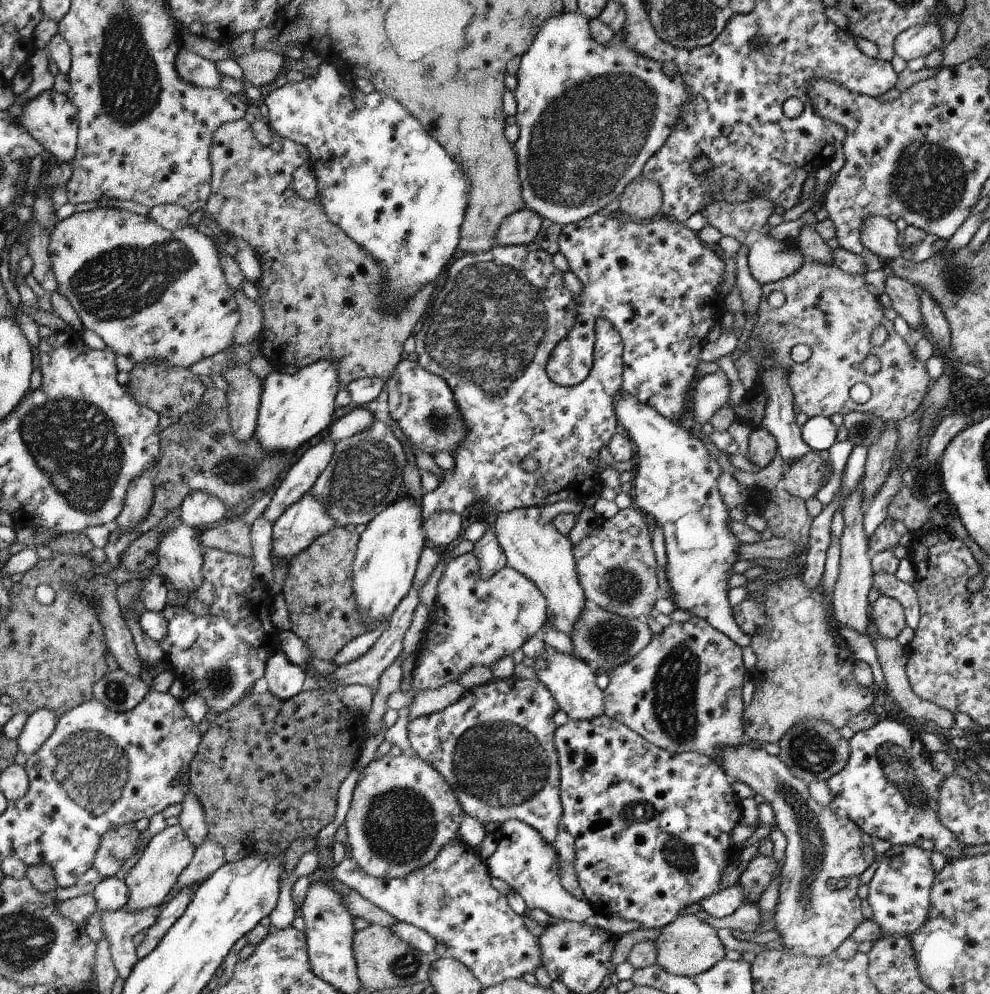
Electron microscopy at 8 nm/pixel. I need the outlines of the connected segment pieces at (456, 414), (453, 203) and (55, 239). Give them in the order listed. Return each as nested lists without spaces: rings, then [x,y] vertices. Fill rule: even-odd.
[[[406,358],[392,370],[385,384],[388,390],[388,406],[391,417],[398,422],[400,430],[430,455],[438,451],[453,452],[463,438],[467,427],[456,404],[454,391],[440,375],[421,367],[419,362]]]
[[[322,61],[318,63],[318,67],[317,76],[304,78],[298,82],[288,82],[268,94],[263,102],[268,107],[266,121],[270,124],[271,130],[276,130],[284,139],[290,139],[308,147],[311,158],[308,162],[310,162],[317,180],[316,198],[323,204],[327,217],[333,223],[336,223],[336,226],[339,226],[348,236],[352,237],[360,246],[363,246],[364,250],[367,250],[375,261],[381,262],[381,265],[385,268],[385,277],[387,278],[383,301],[389,309],[395,311],[398,309],[398,305],[406,302],[407,298],[411,297],[418,289],[434,281],[436,276],[440,276],[442,268],[454,256],[454,252],[457,251],[456,248],[459,248],[459,242],[462,240],[462,224],[467,212],[469,180],[463,173],[461,165],[451,158],[451,155],[447,153],[438,139],[429,133],[423,127],[423,123],[420,123],[419,119],[413,116],[396,99],[384,95],[380,91],[374,90],[366,95],[356,88],[345,86],[337,68],[332,63]]]
[[[100,208],[97,210],[75,212],[70,217],[57,221],[50,236],[51,262],[54,266],[55,277],[59,288],[57,291],[65,296],[76,310],[83,328],[96,332],[114,354],[127,356],[134,363],[156,361],[158,364],[172,364],[190,368],[195,362],[215,355],[217,352],[228,350],[234,344],[235,330],[238,328],[238,311],[234,302],[234,290],[229,286],[223,273],[219,259],[220,250],[216,247],[212,237],[186,225],[183,229],[169,231],[149,216],[137,215],[124,209]]]

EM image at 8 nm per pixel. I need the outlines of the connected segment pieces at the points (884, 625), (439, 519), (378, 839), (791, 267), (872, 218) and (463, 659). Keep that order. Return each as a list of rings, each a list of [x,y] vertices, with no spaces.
[[[884,595],[870,605],[869,618],[878,628],[880,637],[887,639],[896,639],[907,625],[903,606],[895,598]]]
[[[454,511],[434,513],[425,522],[426,537],[431,546],[448,546],[462,535],[462,518]]]
[[[389,752],[371,761],[359,773],[351,807],[345,818],[347,842],[358,870],[374,878],[402,878],[434,861],[443,846],[451,840],[460,839],[458,826],[464,812],[459,802],[456,802],[452,789],[446,784],[443,775],[420,757],[397,756]]]
[[[720,190],[717,196],[717,200],[709,203],[701,213],[706,217],[707,224],[718,228],[723,237],[734,237],[749,248],[749,271],[761,286],[793,275],[806,261],[796,242],[779,241],[769,235],[772,227],[768,225],[768,217],[773,214],[776,206],[772,201],[764,197],[754,197],[744,202],[730,202]]]
[[[872,214],[863,220],[860,240],[865,249],[877,254],[888,264],[904,251],[896,240],[898,232],[896,223],[885,214]]]
[[[468,553],[447,560],[446,570],[437,584],[436,606],[430,627],[420,641],[421,650],[414,668],[414,682],[410,695],[418,690],[440,688],[443,684],[456,681],[474,665],[489,667],[503,656],[511,656],[516,649],[538,632],[538,626],[546,622],[546,598],[532,579],[520,574],[514,567],[504,567],[491,577],[485,577],[479,566],[479,558]]]

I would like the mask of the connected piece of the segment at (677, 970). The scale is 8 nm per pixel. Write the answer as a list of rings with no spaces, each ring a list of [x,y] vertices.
[[[692,910],[664,925],[655,943],[657,963],[670,974],[683,977],[693,977],[700,973],[706,973],[707,970],[712,969],[722,961],[724,954],[726,954],[720,938],[716,936],[714,927],[694,915]]]

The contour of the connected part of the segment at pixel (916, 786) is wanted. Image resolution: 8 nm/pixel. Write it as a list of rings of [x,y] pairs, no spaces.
[[[885,719],[883,721],[878,721],[871,729],[857,732],[850,740],[850,758],[846,763],[846,766],[834,776],[831,776],[828,780],[828,788],[832,793],[832,800],[830,807],[835,811],[840,808],[841,811],[850,819],[853,820],[859,827],[862,832],[868,834],[873,839],[882,839],[888,840],[892,845],[912,845],[922,850],[925,850],[928,854],[933,853],[934,851],[943,854],[948,860],[954,859],[965,859],[970,857],[964,854],[964,845],[959,841],[959,838],[950,830],[944,826],[944,823],[941,823],[939,819],[939,798],[941,793],[941,785],[945,779],[944,773],[936,770],[932,763],[930,763],[930,752],[926,750],[924,743],[922,742],[920,733],[917,731],[912,731],[909,727],[906,727],[904,723],[897,722],[896,720]]]

